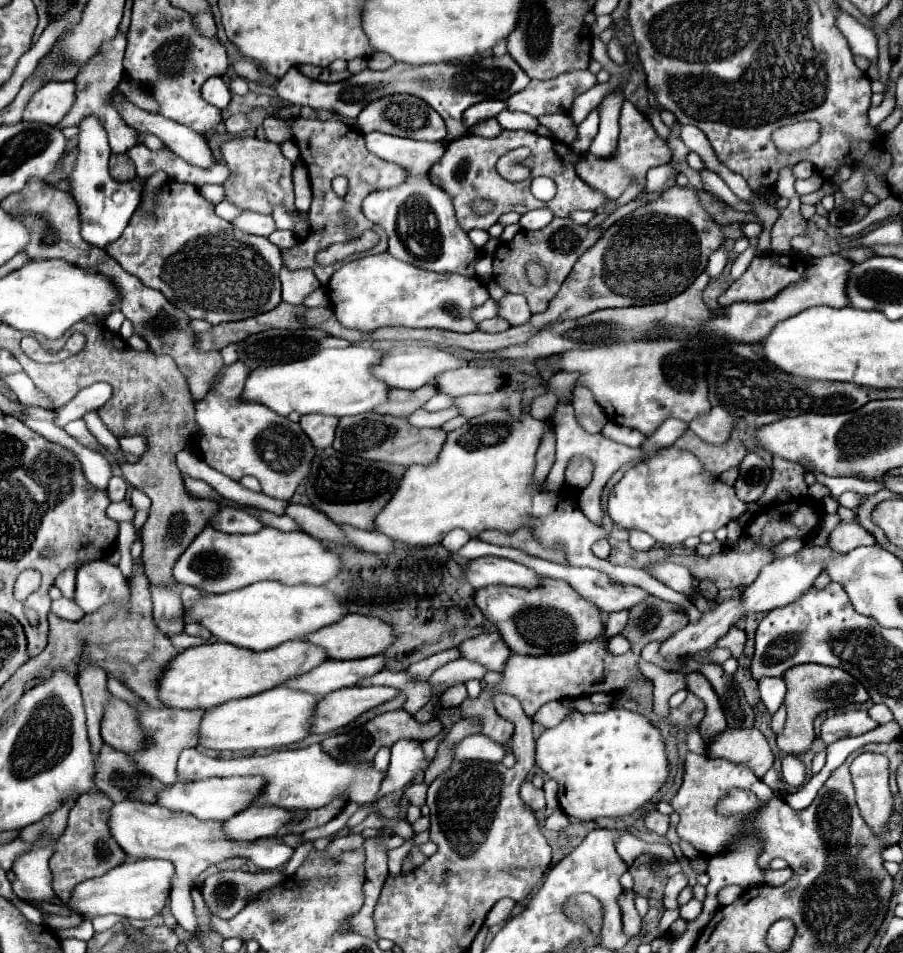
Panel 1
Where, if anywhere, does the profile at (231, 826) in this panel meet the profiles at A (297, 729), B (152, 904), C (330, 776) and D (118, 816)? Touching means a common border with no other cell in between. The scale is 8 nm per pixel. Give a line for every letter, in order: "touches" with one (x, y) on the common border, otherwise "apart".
A: apart
B: apart
C: touches (273, 805)
D: touches (242, 841)

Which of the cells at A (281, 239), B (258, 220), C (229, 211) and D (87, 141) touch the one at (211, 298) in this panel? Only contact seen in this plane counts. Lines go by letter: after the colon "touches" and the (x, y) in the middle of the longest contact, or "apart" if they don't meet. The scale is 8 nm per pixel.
A: touches (273, 243)
B: touches (246, 232)
C: touches (219, 216)
D: touches (123, 230)

